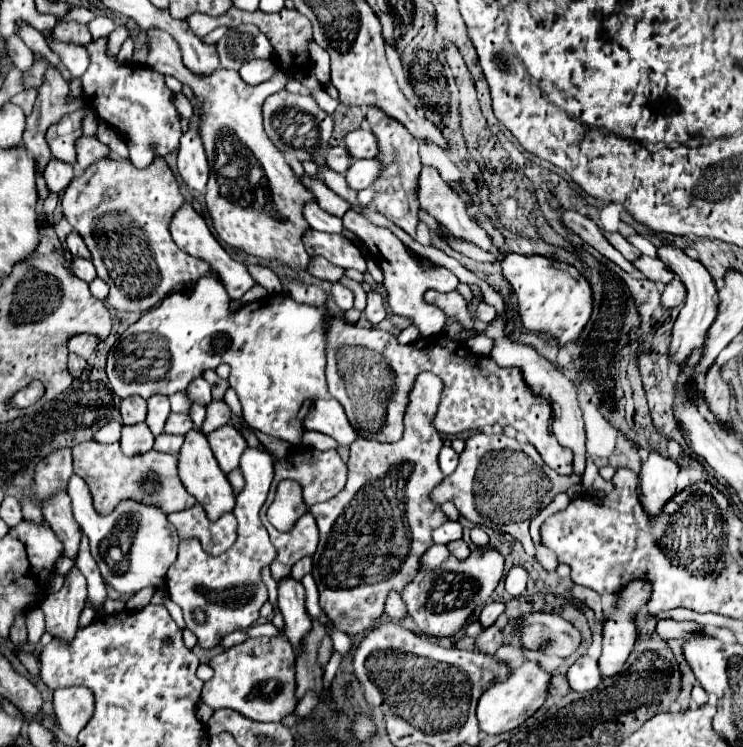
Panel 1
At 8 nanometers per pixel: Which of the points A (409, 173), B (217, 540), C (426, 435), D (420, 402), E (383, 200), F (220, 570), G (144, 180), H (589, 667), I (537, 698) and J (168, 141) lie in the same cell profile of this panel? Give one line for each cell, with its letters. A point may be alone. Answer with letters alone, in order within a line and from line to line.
A E
B
C D
F
G
H
I
J

